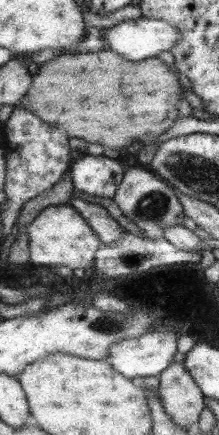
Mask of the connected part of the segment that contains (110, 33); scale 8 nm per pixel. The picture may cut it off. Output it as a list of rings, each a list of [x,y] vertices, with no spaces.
[[[140,17],[105,28],[103,37],[107,50],[138,62],[172,50],[181,36],[178,29],[162,19]]]

